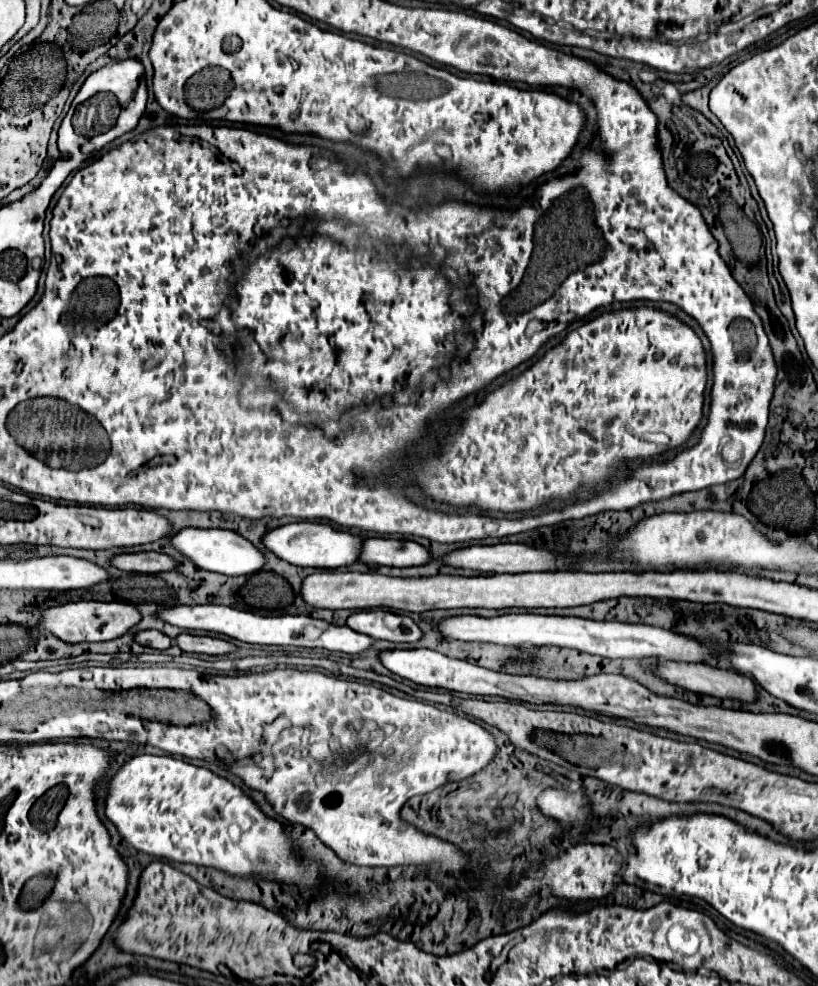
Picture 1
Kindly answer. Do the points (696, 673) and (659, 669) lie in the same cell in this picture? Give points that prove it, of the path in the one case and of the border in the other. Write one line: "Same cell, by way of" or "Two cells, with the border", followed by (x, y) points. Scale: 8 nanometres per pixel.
Same cell, by way of (678, 673)

